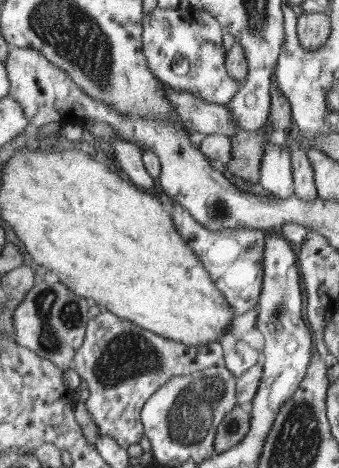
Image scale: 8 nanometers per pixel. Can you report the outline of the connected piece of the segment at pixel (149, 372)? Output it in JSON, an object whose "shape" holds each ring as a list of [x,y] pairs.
{"shape":[[[102,310],[93,318],[92,322],[88,322],[88,335],[85,343],[76,353],[74,370],[87,382],[90,395],[85,402],[89,414],[99,428],[98,434],[109,435],[118,442],[119,446],[126,448],[133,444],[139,444],[144,436],[144,425],[141,422],[140,412],[143,410],[144,404],[156,394],[157,390],[161,389],[161,386],[175,376],[196,373],[213,367],[221,358],[223,358],[223,348],[219,341],[193,347],[193,345],[179,343],[173,339],[165,339],[156,332],[147,331],[129,320],[113,315],[113,312]]]}

